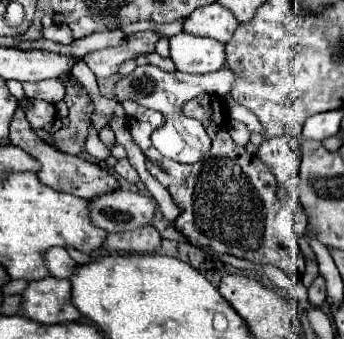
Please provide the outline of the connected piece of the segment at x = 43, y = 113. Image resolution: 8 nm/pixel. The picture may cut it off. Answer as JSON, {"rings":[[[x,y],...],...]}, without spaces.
{"rings":[[[31,100],[31,104],[25,108],[25,114],[33,128],[43,128],[47,122],[55,120],[55,106],[45,100]]]}

